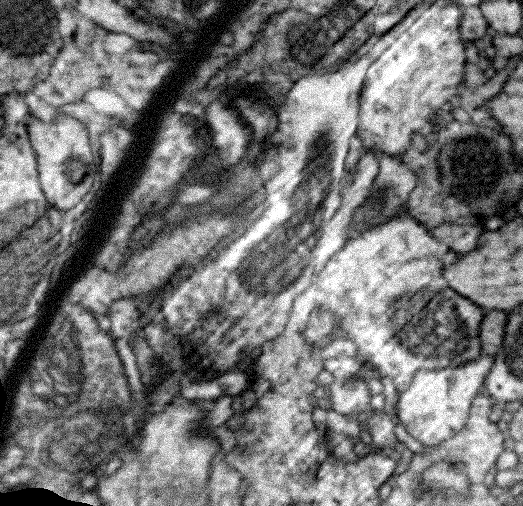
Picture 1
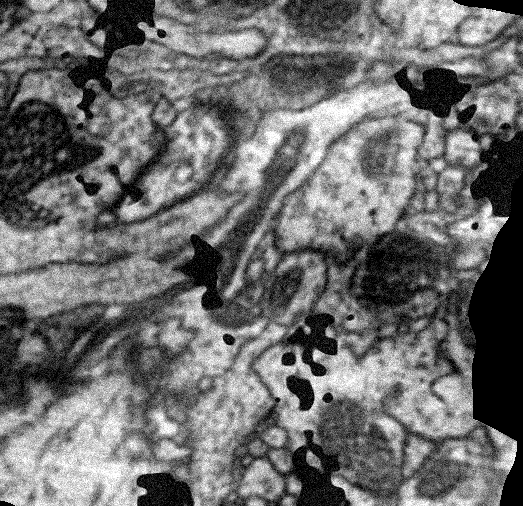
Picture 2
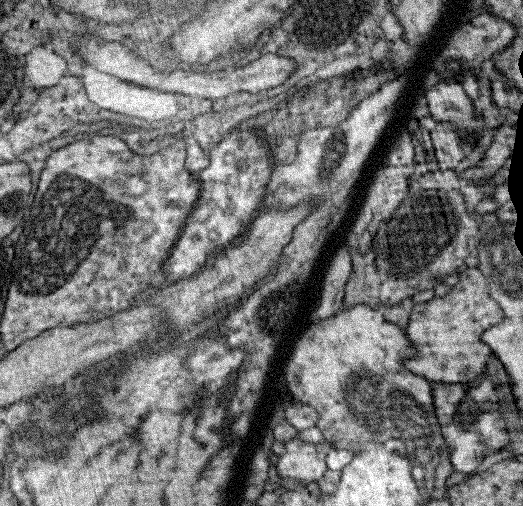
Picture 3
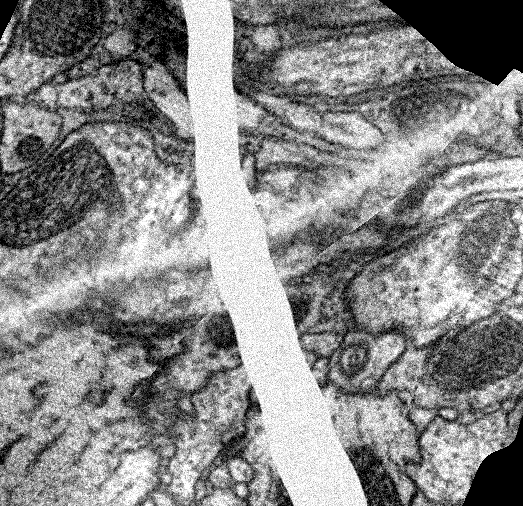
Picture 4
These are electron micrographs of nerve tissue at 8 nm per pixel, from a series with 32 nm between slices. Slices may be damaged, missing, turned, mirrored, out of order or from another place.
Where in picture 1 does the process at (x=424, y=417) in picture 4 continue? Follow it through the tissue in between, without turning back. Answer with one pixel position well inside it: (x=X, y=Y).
(x=462, y=239)

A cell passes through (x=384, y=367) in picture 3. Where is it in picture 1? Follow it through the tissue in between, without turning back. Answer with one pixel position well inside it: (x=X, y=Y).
(x=388, y=288)

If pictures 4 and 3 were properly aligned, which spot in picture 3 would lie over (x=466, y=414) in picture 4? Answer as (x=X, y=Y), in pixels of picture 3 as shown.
(x=440, y=288)

